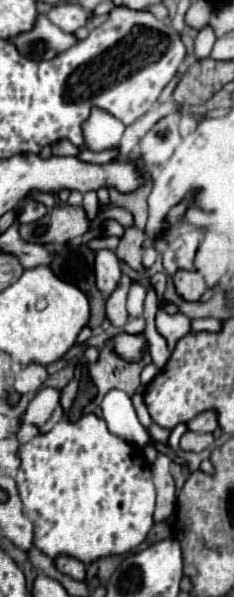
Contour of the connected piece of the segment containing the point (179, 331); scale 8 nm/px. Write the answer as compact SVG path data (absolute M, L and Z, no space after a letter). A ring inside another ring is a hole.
M158 309L158 313L156 313L156 329L168 341L170 351L176 347L178 339L182 339L190 331L188 323L190 323L190 319L186 319L186 315L182 315L182 311L170 315L170 313Z

